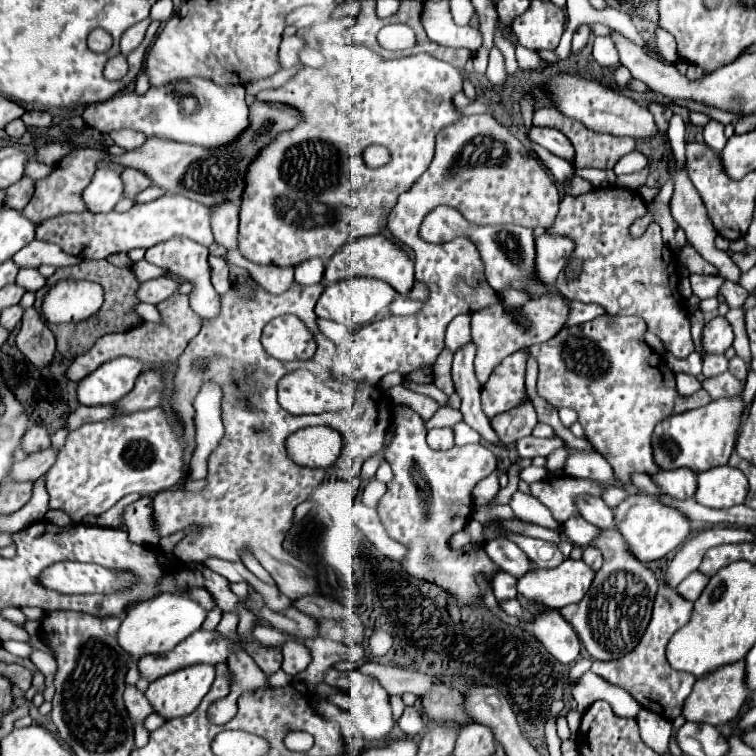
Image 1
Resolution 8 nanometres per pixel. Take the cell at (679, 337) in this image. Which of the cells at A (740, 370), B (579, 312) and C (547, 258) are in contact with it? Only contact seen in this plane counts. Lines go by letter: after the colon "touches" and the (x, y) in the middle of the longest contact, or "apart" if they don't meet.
A: apart
B: touches (592, 303)
C: touches (567, 257)

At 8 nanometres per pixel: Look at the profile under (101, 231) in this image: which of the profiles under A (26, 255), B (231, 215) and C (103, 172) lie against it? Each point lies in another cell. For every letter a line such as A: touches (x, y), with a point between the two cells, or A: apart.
A: touches (59, 246)
B: touches (211, 223)
C: touches (98, 212)

